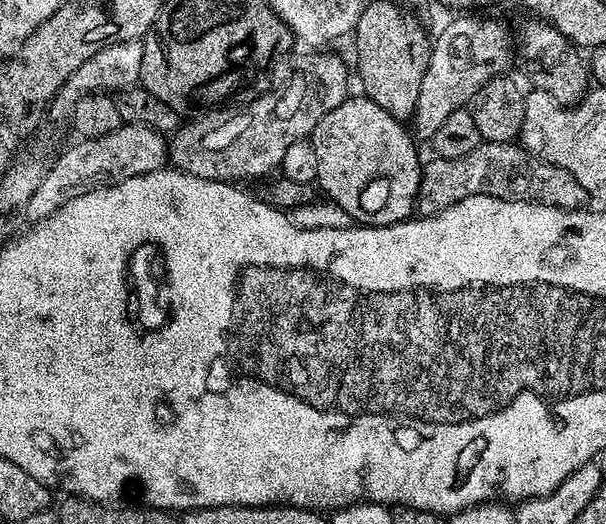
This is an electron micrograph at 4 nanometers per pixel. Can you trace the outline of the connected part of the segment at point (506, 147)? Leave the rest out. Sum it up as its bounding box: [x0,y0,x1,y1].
[417,142,589,215]

